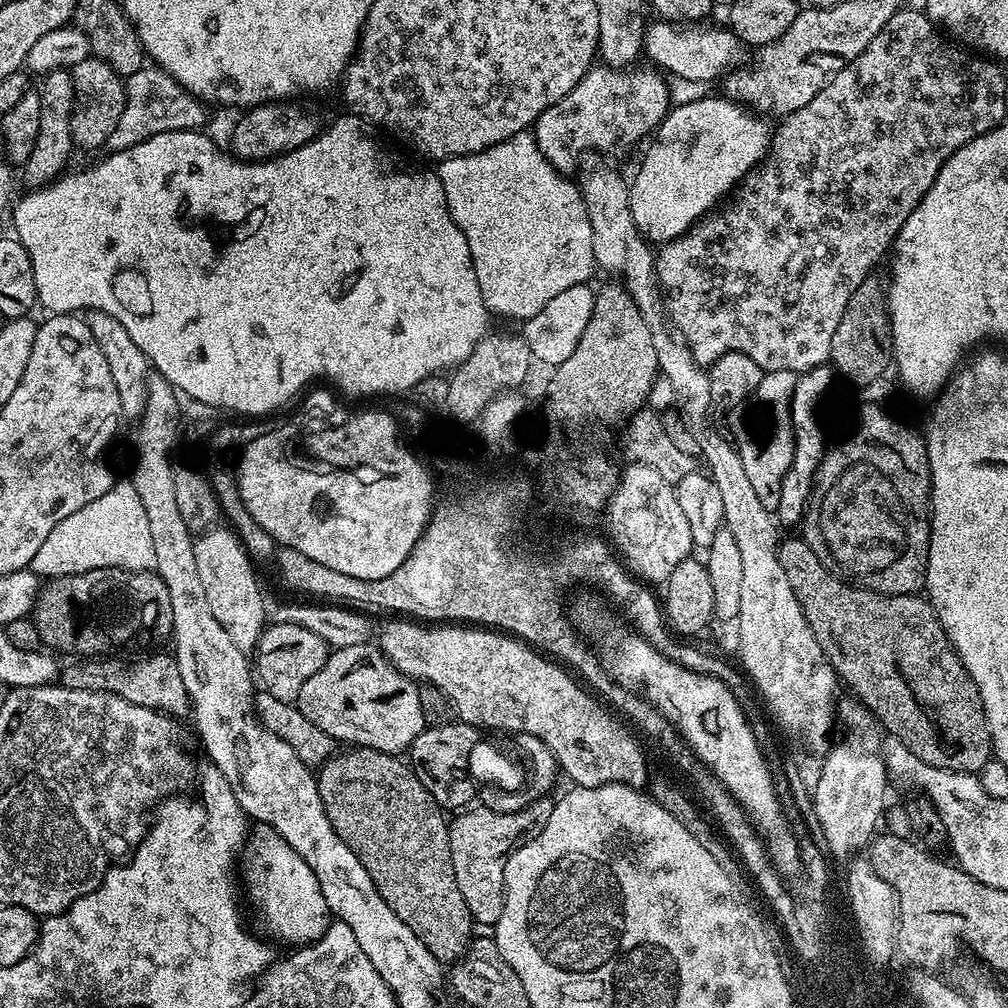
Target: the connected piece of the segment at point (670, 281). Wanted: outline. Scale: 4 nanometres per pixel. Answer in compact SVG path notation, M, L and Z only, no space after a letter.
M908 11L895 12L890 22L886 22L884 29L870 42L870 46L866 46L866 50L858 54L858 58L854 58L842 71L837 72L822 90L818 90L818 94L814 94L814 98L810 98L810 102L806 102L806 106L787 113L781 119L784 121L781 122L780 129L775 129L768 155L743 181L739 189L740 197L733 202L732 208L721 207L713 211L699 224L692 225L683 236L677 240L669 240L659 249L660 252L655 253L656 282L660 286L667 319L672 319L671 327L682 337L697 365L711 366L728 352L741 352L746 354L746 358L754 358L754 362L758 362L764 372L790 370L801 374L811 368L827 365L831 361L834 330L842 319L847 302L850 301L855 288L861 286L868 276L873 275L875 268L872 267L883 256L885 259L906 218L910 218L918 202L922 202L926 190L934 186L938 170L942 170L950 154L966 146L966 142L1005 123L1004 72L999 68L1001 65L995 59L981 58L945 38L941 29L933 24L923 11Z

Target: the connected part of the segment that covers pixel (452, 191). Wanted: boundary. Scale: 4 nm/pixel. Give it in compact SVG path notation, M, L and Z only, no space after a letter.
M525 130L490 146L481 152L475 152L469 156L449 156L447 160L439 161L438 175L442 182L442 190L446 190L446 202L458 230L466 234L466 246L470 246L470 258L474 266L474 274L478 278L478 290L482 290L482 298L487 306L489 313L500 316L509 316L512 320L523 322L532 316L537 316L540 311L562 290L570 290L570 286L575 284L588 284L591 281L592 272L596 268L594 258L594 246L592 245L592 231L590 230L590 214L586 214L586 202L581 194L579 187L571 184L569 177L563 172L559 172L538 150L538 142L531 131Z

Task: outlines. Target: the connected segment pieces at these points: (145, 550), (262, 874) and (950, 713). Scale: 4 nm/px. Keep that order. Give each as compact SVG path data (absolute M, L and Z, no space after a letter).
M116 482L102 498L94 498L90 506L82 506L70 518L59 520L46 542L42 542L38 554L34 554L30 568L41 578L53 578L82 575L95 568L146 572L155 566L154 542L142 500L131 482Z
M256 824L251 829L242 852L242 888L252 892L252 908L260 915L264 928L276 940L291 946L307 946L320 939L327 931L330 913L326 898L318 884L314 870L306 864L306 858L286 842L281 832L276 832L268 824Z
M798 536L796 538L788 539L787 537L783 539L777 547L777 552L779 554L779 561L782 563L782 568L786 571L786 578L789 579L790 586L794 586L794 594L806 614L806 622L810 622L810 630L814 630L814 638L818 642L818 646L822 646L824 657L835 668L837 677L843 683L845 680L852 687L853 692L864 702L863 707L873 713L877 721L887 731L889 728L892 731L891 735L895 739L902 741L922 762L926 762L935 768L945 768L946 770L954 770L955 772L979 773L980 769L986 766L988 760L993 759L994 756L992 750L992 731L988 729L986 714L984 713L978 686L972 681L970 674L966 670L966 666L960 660L960 655L954 651L952 644L948 641L946 630L940 625L940 619L936 616L936 611L932 609L932 601L920 594L891 596L890 594L875 592L869 588L861 588L859 584L849 582L847 579L841 578L837 573L827 569L824 563L819 560L816 552L812 550L811 546Z

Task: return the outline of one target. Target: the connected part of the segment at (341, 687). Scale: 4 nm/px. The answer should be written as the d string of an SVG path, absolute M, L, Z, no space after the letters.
M372 642L335 649L322 670L318 670L318 674L314 674L314 678L310 678L306 686L302 686L294 703L302 714L306 714L306 718L310 718L310 722L314 722L314 726L318 726L318 730L326 730L326 734L330 734L333 740L345 740L345 745L373 748L379 752L407 753L414 738L423 734L426 727L417 681L402 675Z

